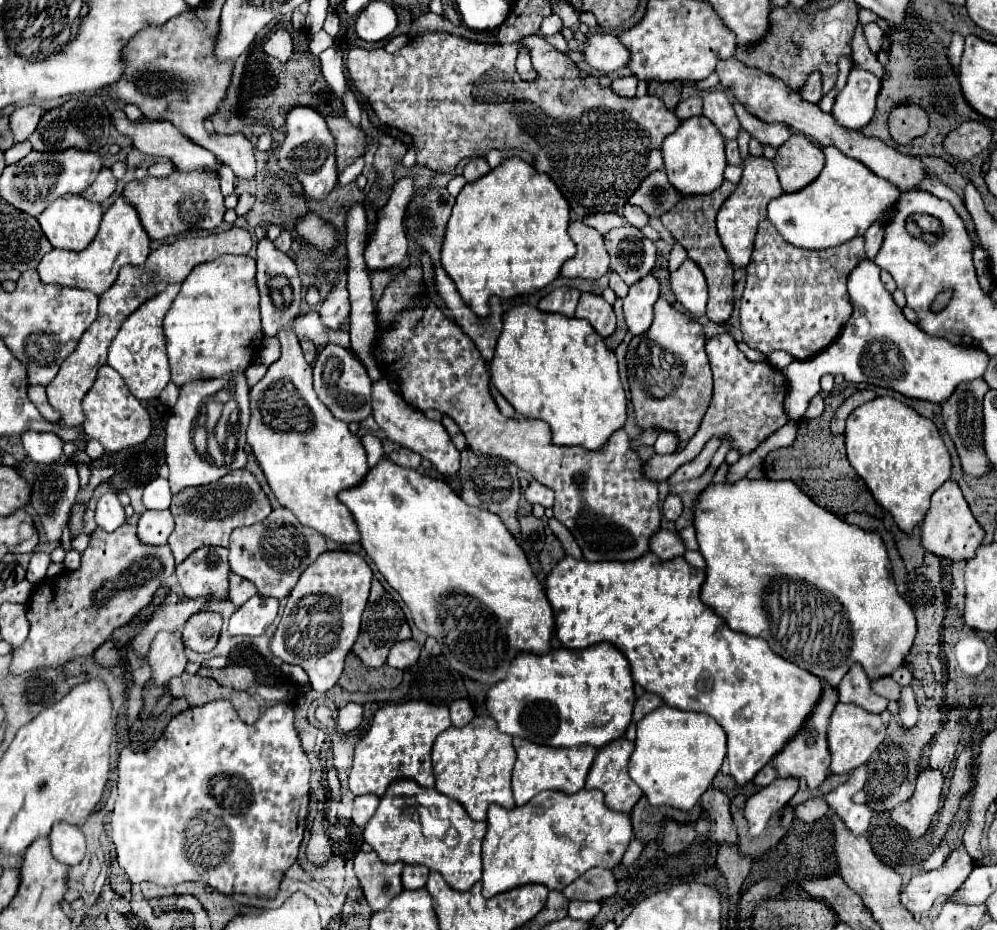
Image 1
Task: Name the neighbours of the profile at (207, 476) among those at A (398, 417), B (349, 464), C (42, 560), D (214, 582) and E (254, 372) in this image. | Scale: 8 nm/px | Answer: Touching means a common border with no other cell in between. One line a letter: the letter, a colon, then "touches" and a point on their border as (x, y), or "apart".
A: apart
B: touches (249, 416)
C: apart
D: apart
E: touches (247, 380)

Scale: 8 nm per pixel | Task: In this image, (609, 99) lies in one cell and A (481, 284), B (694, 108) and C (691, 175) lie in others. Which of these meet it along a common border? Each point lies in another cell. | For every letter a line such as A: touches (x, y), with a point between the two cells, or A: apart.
A: touches (554, 184)
B: touches (676, 116)
C: touches (662, 143)

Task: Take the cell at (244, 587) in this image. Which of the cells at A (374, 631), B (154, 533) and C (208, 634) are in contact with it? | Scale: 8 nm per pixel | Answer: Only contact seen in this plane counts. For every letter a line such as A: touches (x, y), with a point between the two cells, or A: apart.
A: apart
B: apart
C: apart

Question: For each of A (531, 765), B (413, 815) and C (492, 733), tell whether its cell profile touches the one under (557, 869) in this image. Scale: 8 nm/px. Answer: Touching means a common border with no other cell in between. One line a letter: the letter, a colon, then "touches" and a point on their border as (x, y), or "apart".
A: touches (551, 790)
B: touches (481, 851)
C: touches (500, 806)

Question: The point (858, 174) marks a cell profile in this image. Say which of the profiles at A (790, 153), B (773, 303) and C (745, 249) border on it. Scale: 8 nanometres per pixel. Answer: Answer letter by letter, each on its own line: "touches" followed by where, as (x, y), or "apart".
A: touches (815, 178)
B: touches (808, 248)
C: touches (769, 202)

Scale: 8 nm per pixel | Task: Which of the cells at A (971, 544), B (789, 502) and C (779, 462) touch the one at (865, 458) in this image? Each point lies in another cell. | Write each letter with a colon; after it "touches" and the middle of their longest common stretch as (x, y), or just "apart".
A: touches (930, 499)
B: apart
C: touches (860, 477)

